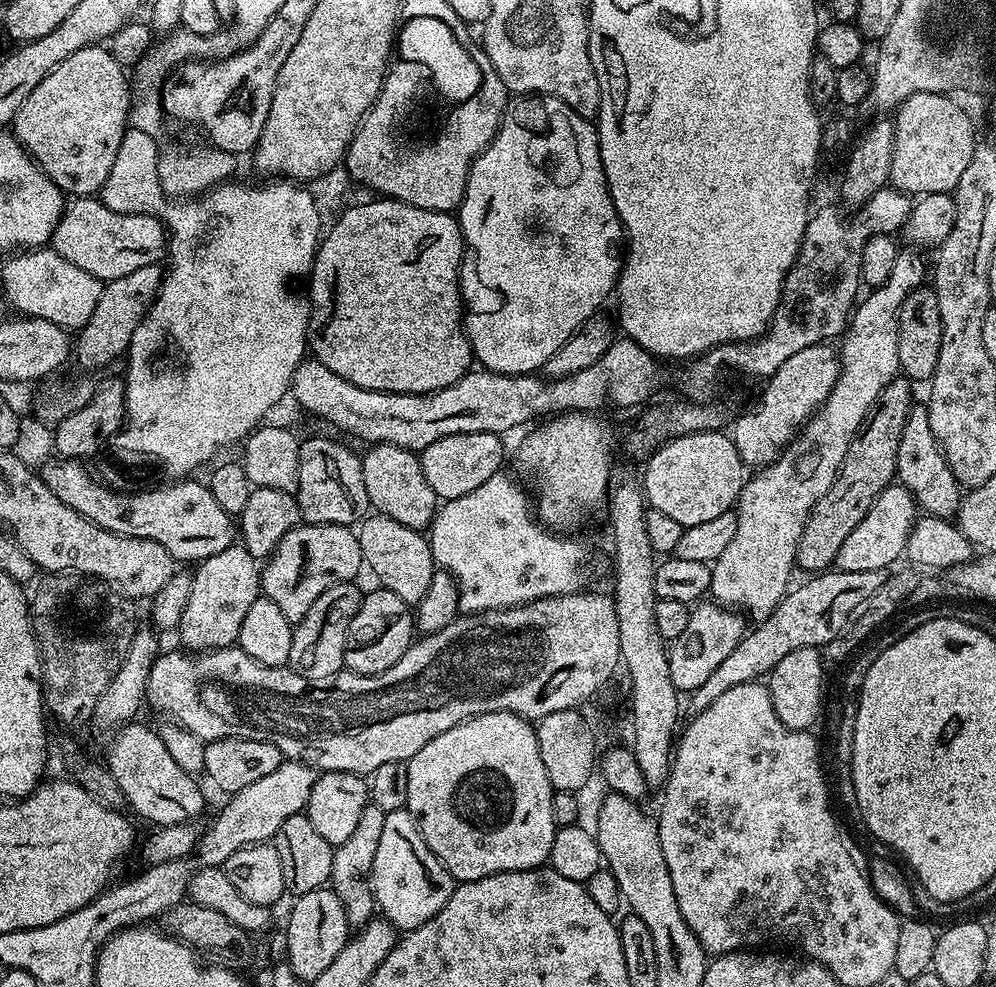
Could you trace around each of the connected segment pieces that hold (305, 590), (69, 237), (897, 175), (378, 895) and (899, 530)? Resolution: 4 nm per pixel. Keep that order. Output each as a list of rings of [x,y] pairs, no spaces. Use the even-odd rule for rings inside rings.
[[[301,522],[278,542],[271,556],[263,561],[260,587],[263,599],[274,602],[290,623],[306,618],[306,610],[339,584],[355,581],[364,564],[359,535],[346,524],[310,524]]]
[[[76,198],[67,203],[50,241],[53,252],[66,258],[66,262],[74,262],[78,270],[94,274],[101,282],[134,274],[142,266],[160,264],[165,259],[167,246],[166,229],[158,217],[118,214],[96,198]]]
[[[943,92],[910,94],[895,109],[892,164],[888,167],[891,187],[916,198],[930,192],[955,193],[978,140],[971,118],[952,100]]]
[[[402,808],[386,812],[382,839],[374,854],[370,883],[372,899],[376,902],[379,915],[391,922],[401,933],[412,932],[434,918],[434,914],[438,914],[438,910],[446,906],[454,887],[452,875],[444,869],[430,846],[426,846],[416,819]]]
[[[893,482],[878,494],[874,506],[866,510],[866,518],[850,530],[846,542],[838,549],[835,567],[841,572],[870,570],[884,572],[891,569],[896,559],[905,555],[908,547],[908,532],[918,519],[916,499],[899,482]],[[889,567],[889,568],[888,568]]]

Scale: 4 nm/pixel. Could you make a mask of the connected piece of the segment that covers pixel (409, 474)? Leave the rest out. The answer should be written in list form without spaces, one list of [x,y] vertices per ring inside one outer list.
[[[373,444],[367,450],[362,463],[369,505],[379,515],[402,522],[402,526],[427,529],[436,517],[438,501],[434,490],[430,490],[430,482],[426,482],[426,474],[422,474],[419,455],[393,444]]]

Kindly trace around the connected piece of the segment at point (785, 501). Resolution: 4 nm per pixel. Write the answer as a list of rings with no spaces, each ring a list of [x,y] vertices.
[[[901,251],[894,262],[894,270],[890,270],[888,281],[881,288],[871,289],[867,293],[869,296],[865,295],[855,305],[848,327],[844,329],[842,339],[838,344],[840,375],[836,378],[835,386],[829,388],[828,397],[824,399],[824,403],[808,417],[804,427],[796,433],[792,443],[781,452],[774,463],[759,469],[753,475],[756,476],[753,480],[752,477],[745,479],[744,489],[740,491],[740,499],[734,505],[738,518],[738,530],[733,540],[726,546],[726,550],[722,550],[715,564],[711,565],[710,596],[715,603],[729,610],[739,610],[745,617],[753,616],[753,621],[759,622],[770,615],[789,591],[788,579],[796,568],[798,542],[802,538],[802,530],[808,520],[808,515],[812,513],[812,507],[824,497],[826,490],[830,490],[846,458],[846,450],[850,446],[852,437],[860,428],[860,423],[867,418],[878,394],[882,394],[884,387],[897,379],[900,372],[898,362],[900,307],[906,297],[911,294],[912,289],[921,287],[926,280],[926,268],[924,272],[923,262],[915,256],[917,255],[915,251],[912,252]]]

